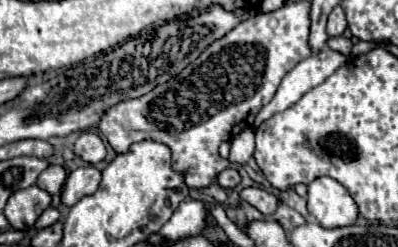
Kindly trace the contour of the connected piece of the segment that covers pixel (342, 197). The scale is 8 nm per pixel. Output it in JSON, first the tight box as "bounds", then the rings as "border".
{"bounds":[307,177,359,227],"border":[[[317,177],[307,185],[307,209],[323,227],[347,227],[359,217],[349,191],[331,177]]]}

